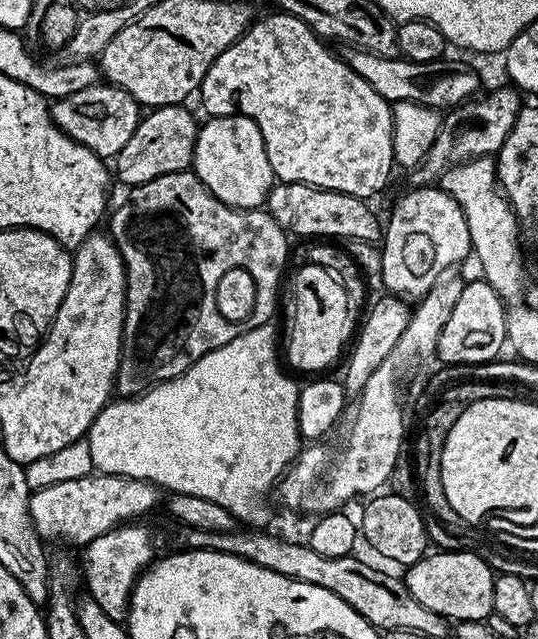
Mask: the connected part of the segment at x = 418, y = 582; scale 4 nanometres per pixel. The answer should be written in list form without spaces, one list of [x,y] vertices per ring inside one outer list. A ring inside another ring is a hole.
[[[437,552],[426,554],[420,560],[408,565],[404,573],[405,588],[415,598],[415,602],[423,602],[427,610],[435,610],[435,614],[444,616],[446,621],[459,620],[488,621],[493,611],[493,581],[495,572],[481,556],[473,552]]]

